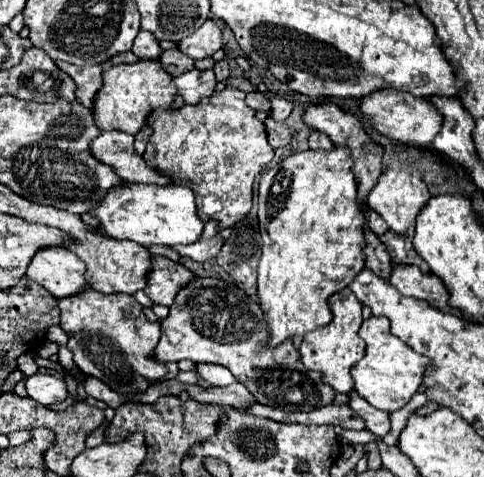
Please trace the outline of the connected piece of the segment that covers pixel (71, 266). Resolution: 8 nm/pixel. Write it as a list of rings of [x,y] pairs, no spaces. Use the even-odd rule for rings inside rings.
[[[49,247],[33,257],[27,277],[43,285],[57,299],[63,299],[89,287],[85,271],[85,263],[75,253],[63,247]]]

